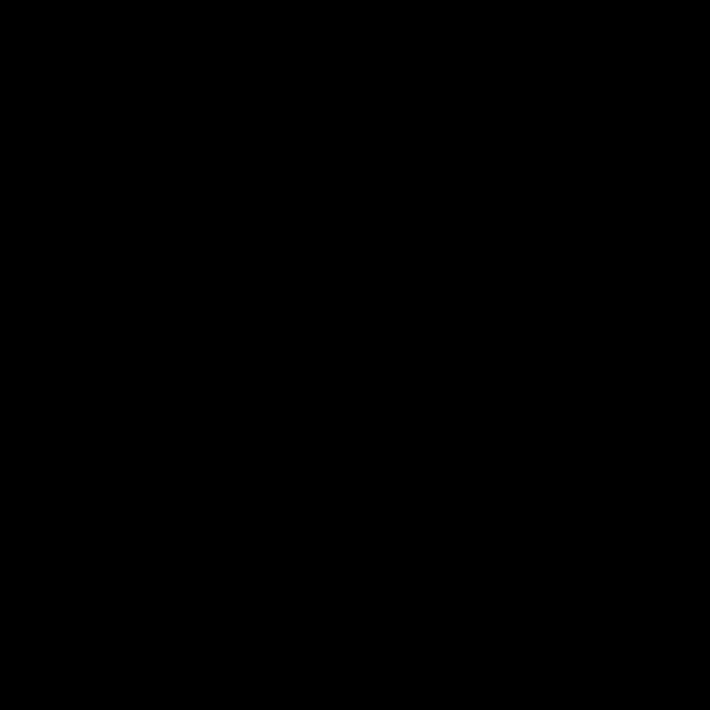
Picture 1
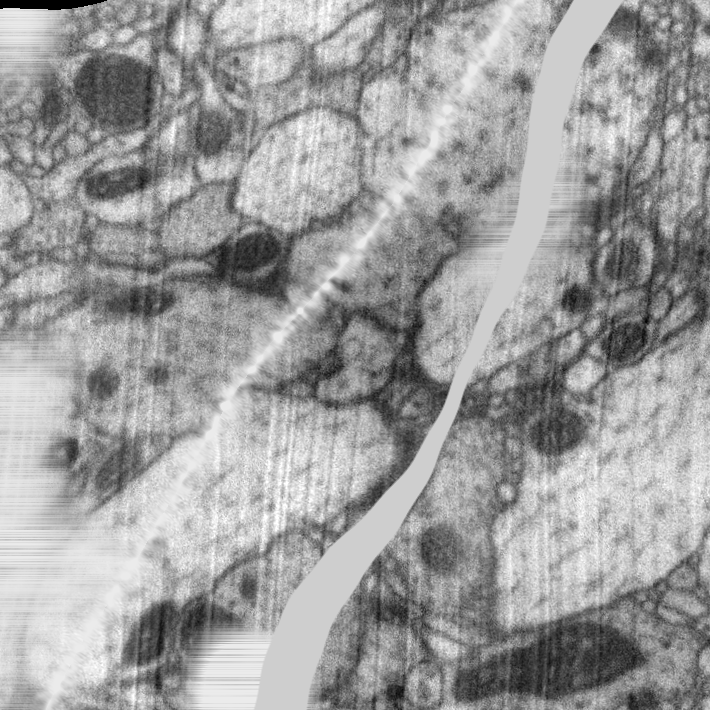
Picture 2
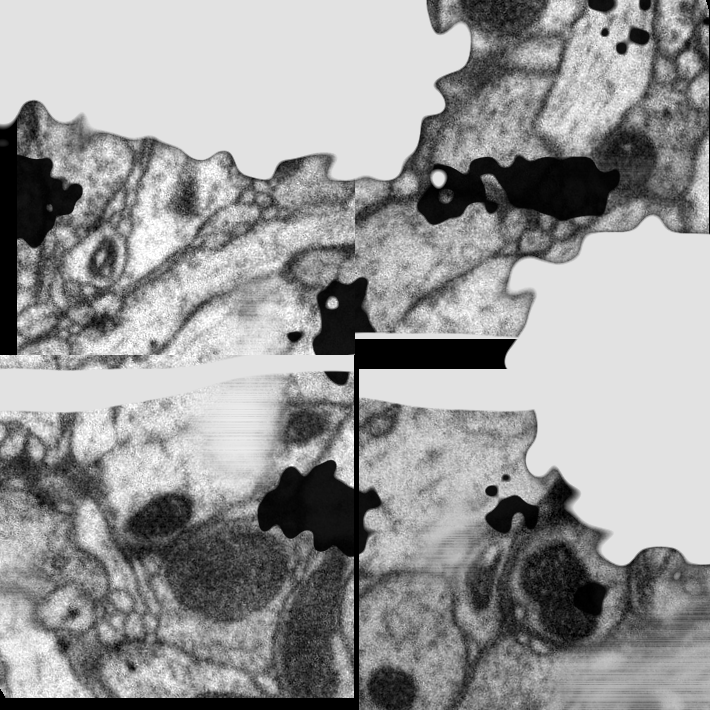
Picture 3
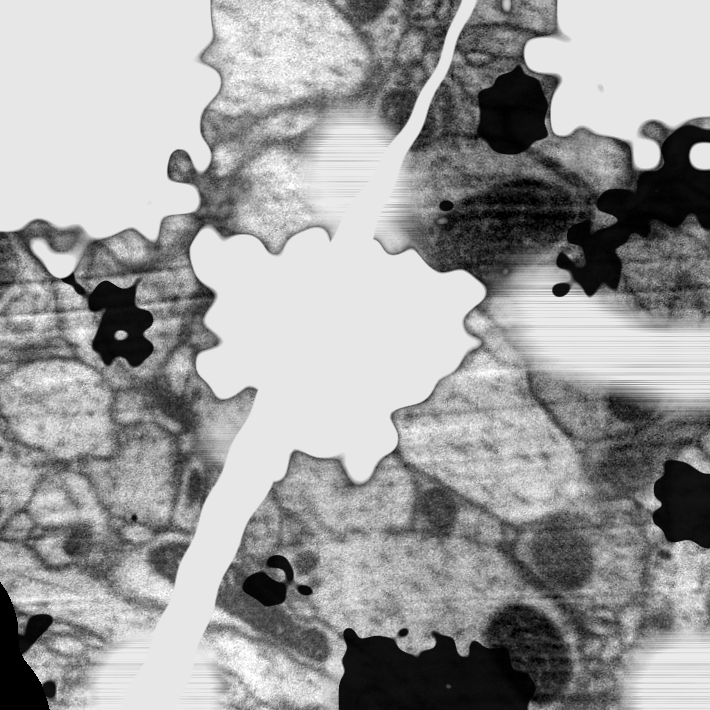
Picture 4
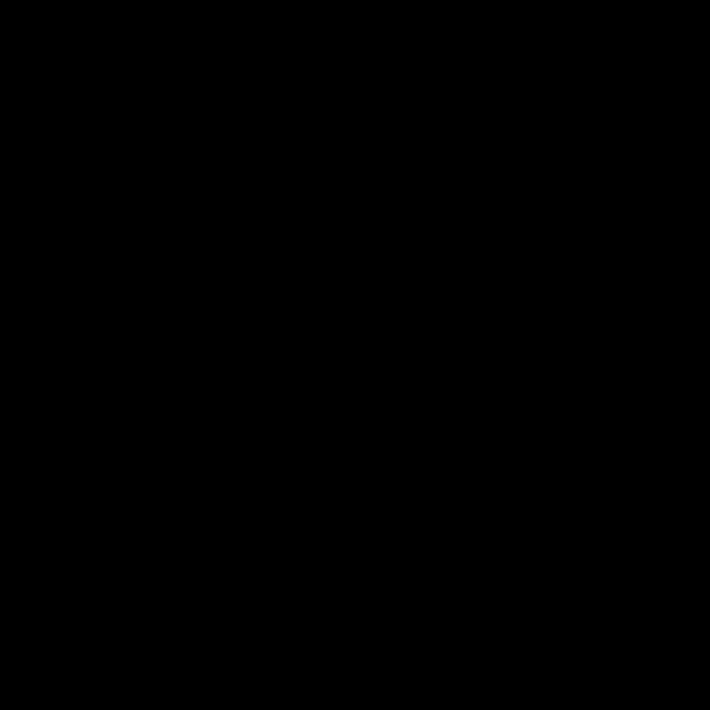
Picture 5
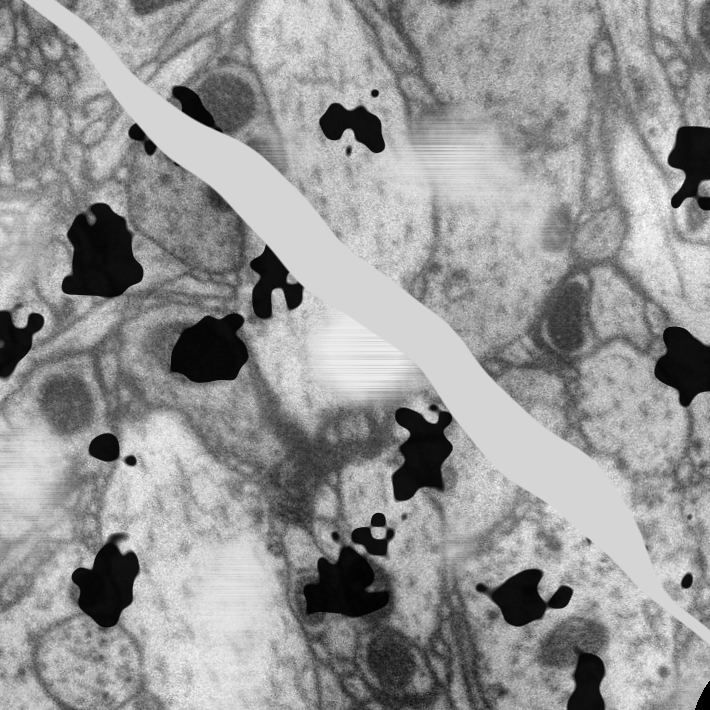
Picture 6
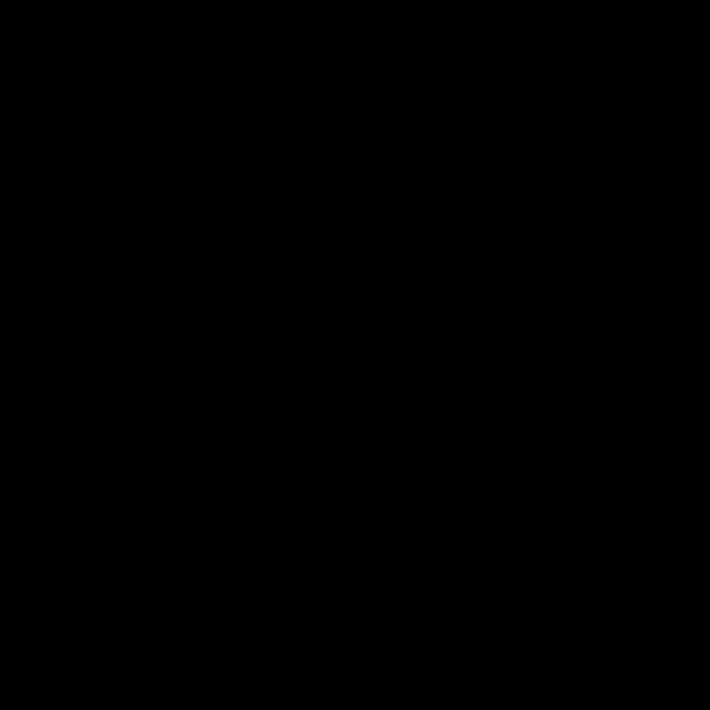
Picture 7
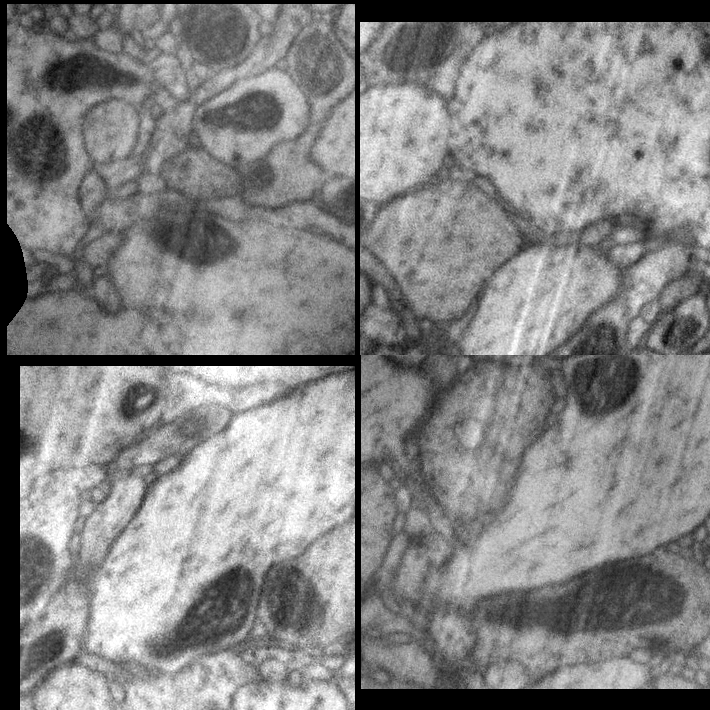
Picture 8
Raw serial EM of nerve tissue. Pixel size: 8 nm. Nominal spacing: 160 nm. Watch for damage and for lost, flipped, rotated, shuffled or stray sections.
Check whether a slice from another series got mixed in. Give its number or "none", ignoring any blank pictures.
none

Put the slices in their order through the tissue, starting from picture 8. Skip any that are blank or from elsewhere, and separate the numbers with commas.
8, 2, 6, 4, 3

